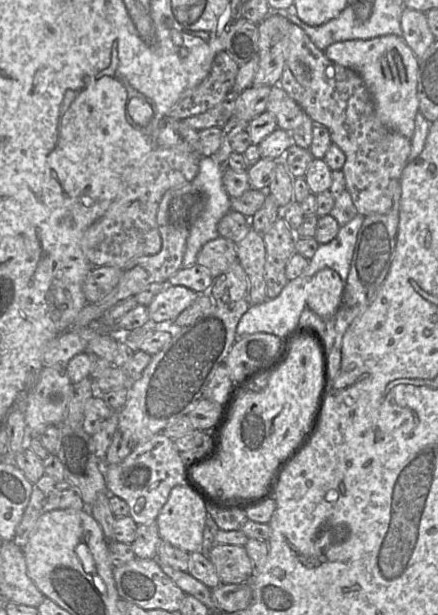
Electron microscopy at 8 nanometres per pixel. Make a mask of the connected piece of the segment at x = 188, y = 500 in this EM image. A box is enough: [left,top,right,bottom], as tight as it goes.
[155,481,212,553]

